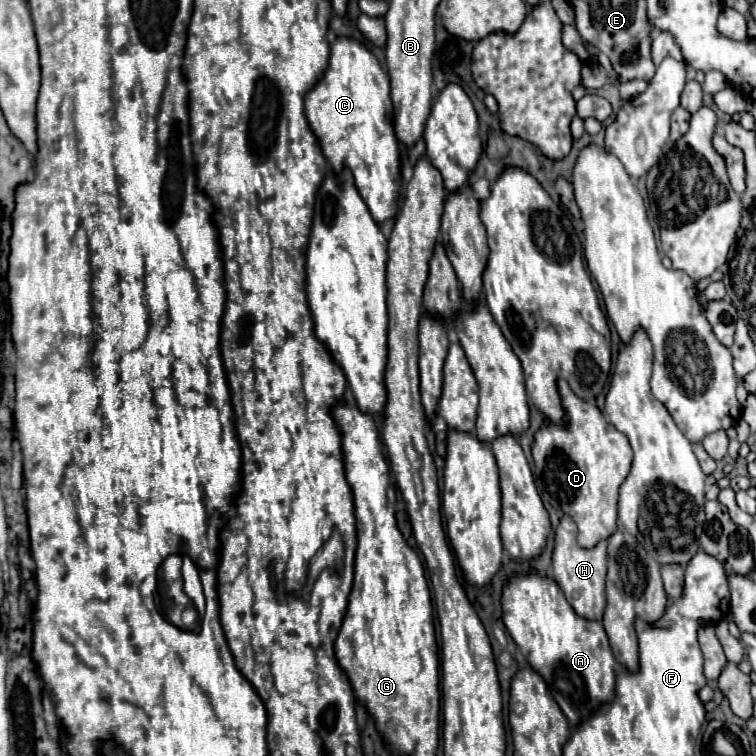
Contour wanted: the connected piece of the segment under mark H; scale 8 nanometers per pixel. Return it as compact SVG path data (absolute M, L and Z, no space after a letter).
M563 515L555 531L553 551L553 575L575 613L589 621L601 621L605 613L605 575L607 575L607 541L601 541L593 549L583 549L577 543L577 525Z

